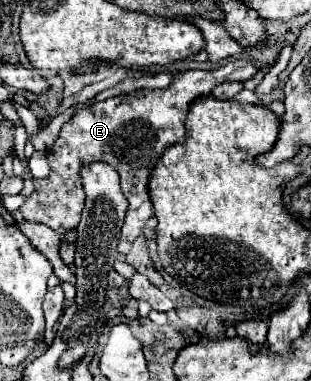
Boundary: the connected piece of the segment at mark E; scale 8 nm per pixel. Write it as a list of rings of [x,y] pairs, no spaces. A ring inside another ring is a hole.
[[[238,59],[226,63],[220,69],[212,71],[184,71],[180,73],[166,89],[142,89],[132,91],[128,95],[110,97],[102,103],[94,103],[92,107],[80,109],[74,113],[70,121],[62,125],[62,131],[46,153],[48,163],[52,167],[48,179],[36,179],[34,193],[28,201],[20,207],[20,213],[26,221],[48,225],[60,237],[59,253],[68,266],[74,262],[76,243],[67,243],[64,235],[66,231],[74,229],[80,221],[82,213],[82,183],[80,183],[80,169],[86,163],[102,161],[112,165],[118,173],[124,175],[124,197],[128,199],[126,223],[122,231],[122,255],[126,255],[134,243],[134,239],[142,233],[146,221],[154,215],[152,201],[148,195],[148,179],[158,163],[158,157],[170,147],[178,145],[186,139],[184,121],[188,115],[188,107],[194,99],[202,95],[210,95],[212,89],[224,81],[248,81],[258,73],[258,65],[248,59]]]

